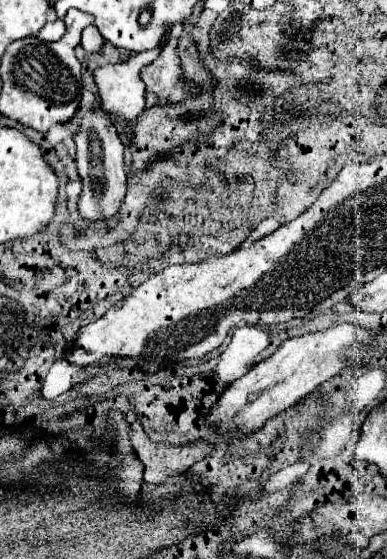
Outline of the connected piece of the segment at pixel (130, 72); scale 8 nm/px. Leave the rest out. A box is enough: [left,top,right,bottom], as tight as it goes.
[94,34,170,123]

